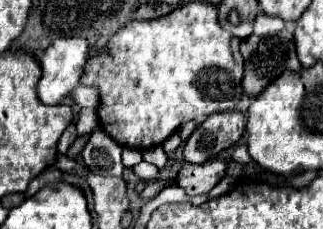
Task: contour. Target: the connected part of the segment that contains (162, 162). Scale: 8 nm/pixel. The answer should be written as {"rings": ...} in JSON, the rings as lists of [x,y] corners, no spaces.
{"rings":[[[154,147],[154,151],[142,151],[142,157],[144,157],[144,161],[148,161],[160,169],[166,167],[166,163],[168,163],[168,157],[162,147]]]}

